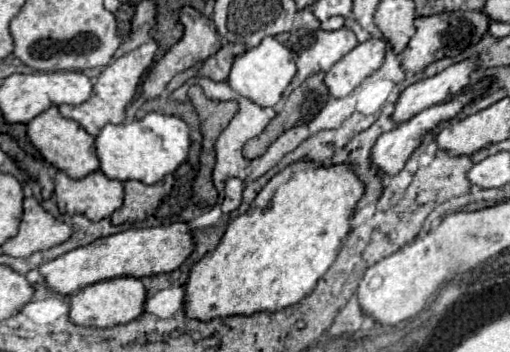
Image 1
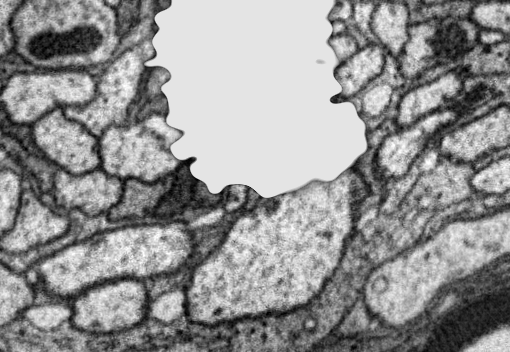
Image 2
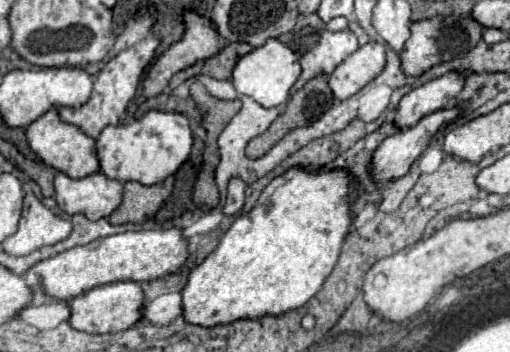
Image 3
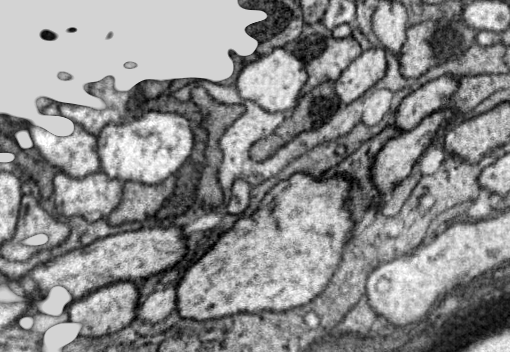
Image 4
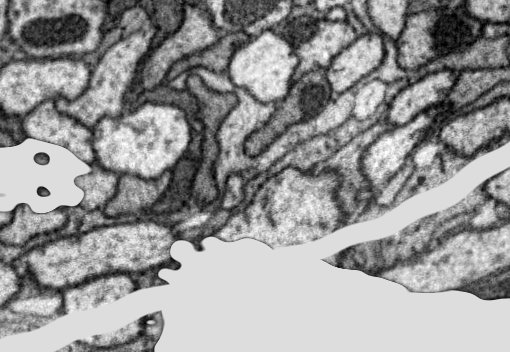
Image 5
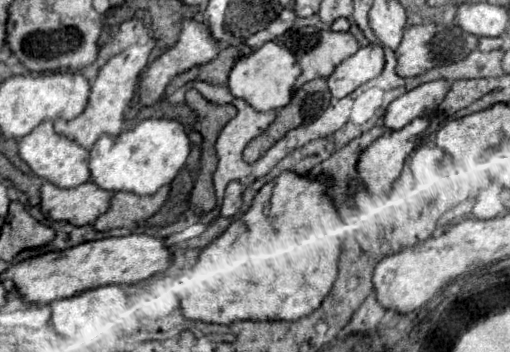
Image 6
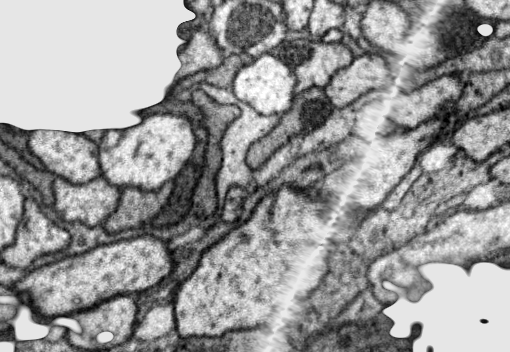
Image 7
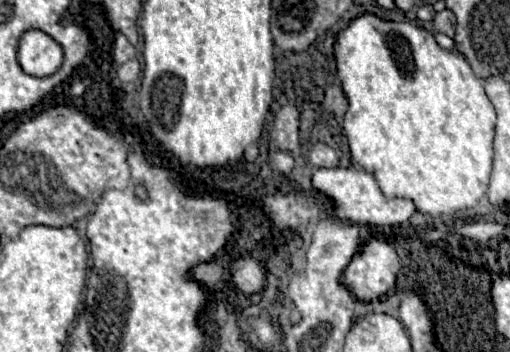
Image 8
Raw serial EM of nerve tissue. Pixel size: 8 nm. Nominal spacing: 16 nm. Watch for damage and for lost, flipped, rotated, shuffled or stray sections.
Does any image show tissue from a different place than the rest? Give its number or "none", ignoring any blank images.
8

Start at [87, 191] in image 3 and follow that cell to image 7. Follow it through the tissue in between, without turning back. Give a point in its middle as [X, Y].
[93, 204]

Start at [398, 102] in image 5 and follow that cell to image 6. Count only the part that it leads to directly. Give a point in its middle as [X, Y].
[424, 101]

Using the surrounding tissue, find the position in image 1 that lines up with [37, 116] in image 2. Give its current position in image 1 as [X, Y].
[33, 114]

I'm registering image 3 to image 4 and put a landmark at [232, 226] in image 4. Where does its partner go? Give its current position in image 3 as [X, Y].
[229, 228]

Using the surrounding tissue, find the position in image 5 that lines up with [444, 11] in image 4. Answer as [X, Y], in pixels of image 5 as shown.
[448, 1]

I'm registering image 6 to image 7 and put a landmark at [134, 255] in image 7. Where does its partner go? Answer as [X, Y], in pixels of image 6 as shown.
[124, 251]

